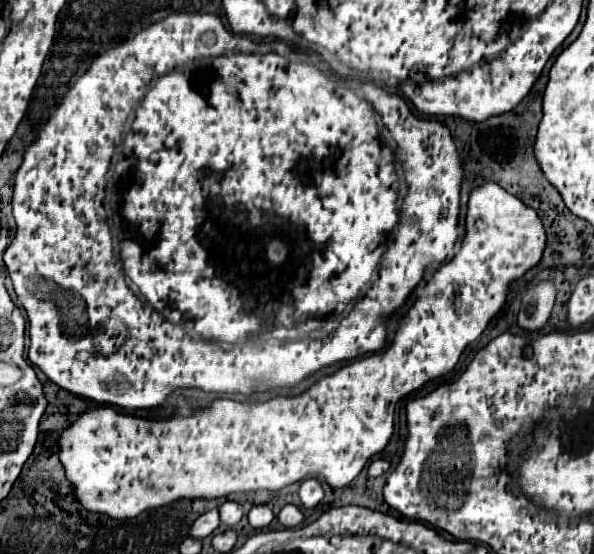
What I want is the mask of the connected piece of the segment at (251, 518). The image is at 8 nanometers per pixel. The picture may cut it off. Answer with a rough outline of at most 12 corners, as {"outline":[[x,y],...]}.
{"outline":[[252,506],[248,522],[252,528],[266,528],[274,520],[268,506]]}

